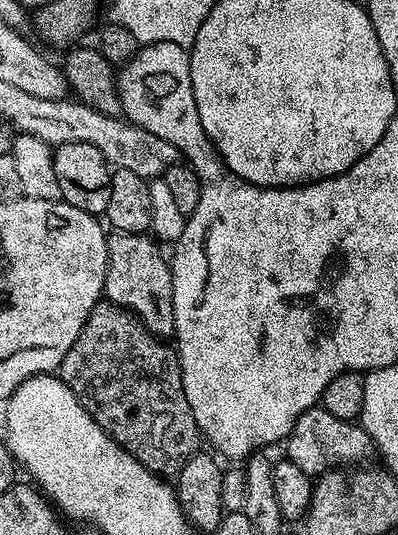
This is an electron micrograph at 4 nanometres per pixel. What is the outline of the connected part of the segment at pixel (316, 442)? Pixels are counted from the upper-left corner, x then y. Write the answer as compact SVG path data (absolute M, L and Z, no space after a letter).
M320 405L307 409L307 413L299 416L289 438L284 440L284 447L288 459L310 477L319 476L330 469L360 464L375 451L371 437L362 427L356 422L327 413Z

